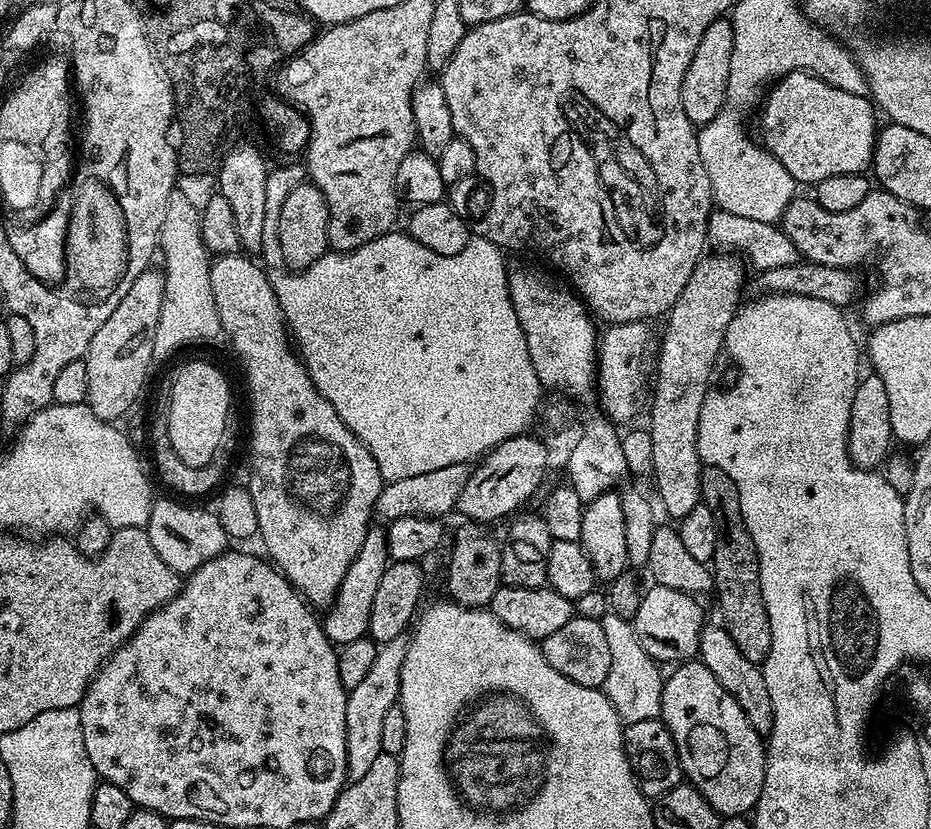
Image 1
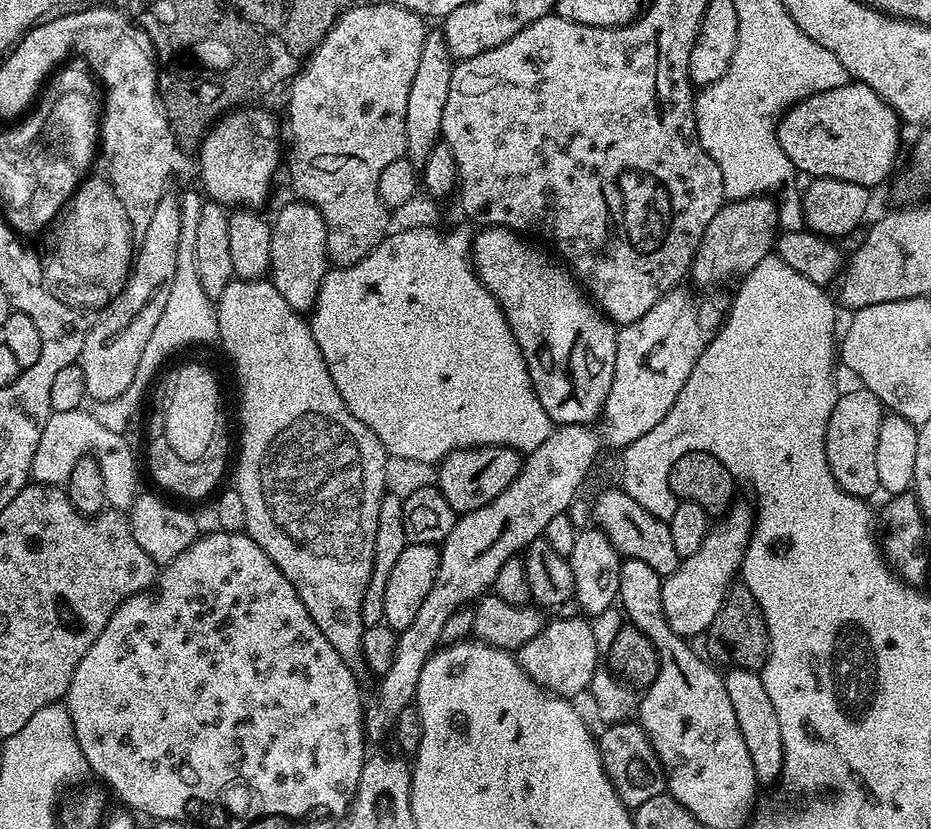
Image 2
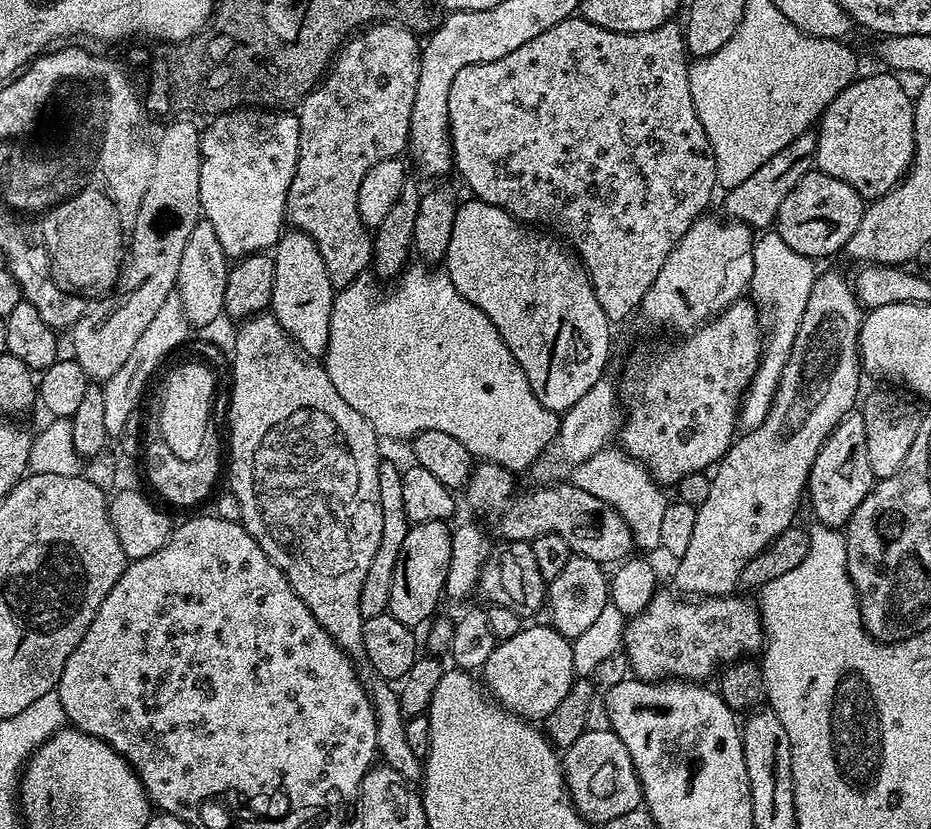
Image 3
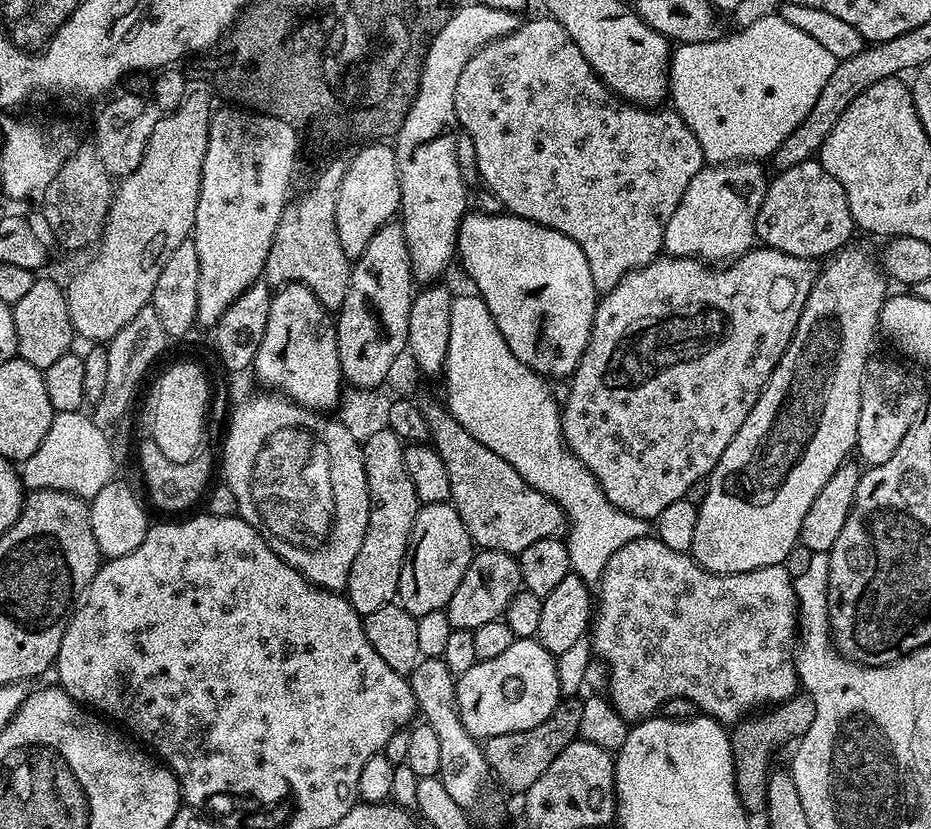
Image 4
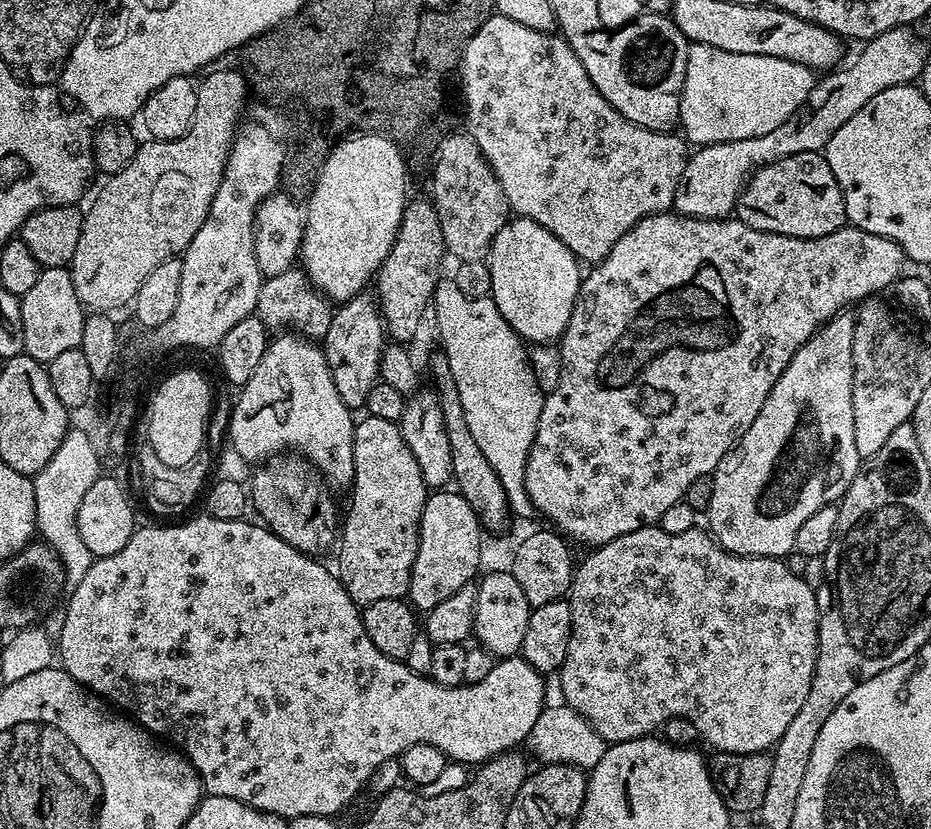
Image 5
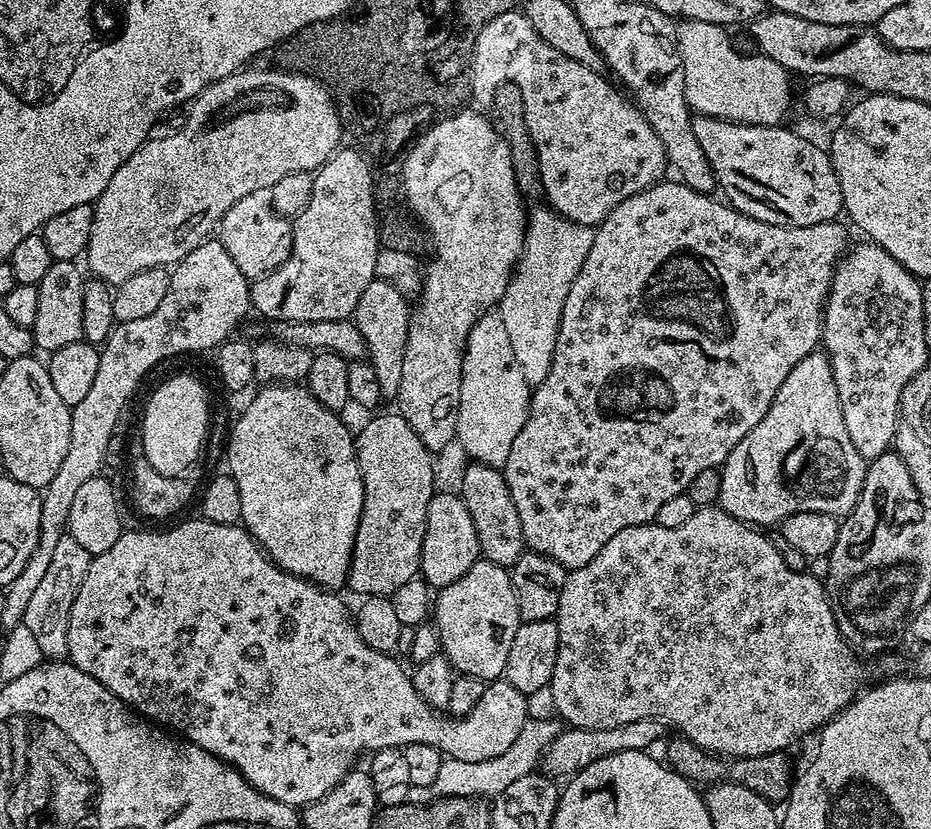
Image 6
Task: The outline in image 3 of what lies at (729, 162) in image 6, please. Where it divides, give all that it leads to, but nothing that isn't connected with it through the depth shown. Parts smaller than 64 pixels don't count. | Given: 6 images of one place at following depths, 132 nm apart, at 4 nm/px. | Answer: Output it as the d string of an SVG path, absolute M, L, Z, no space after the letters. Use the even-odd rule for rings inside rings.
M809 170L798 186L786 194L776 215L774 230L780 236L781 245L797 256L832 256L850 242L850 234L858 230L865 207L864 197L846 182L819 170Z

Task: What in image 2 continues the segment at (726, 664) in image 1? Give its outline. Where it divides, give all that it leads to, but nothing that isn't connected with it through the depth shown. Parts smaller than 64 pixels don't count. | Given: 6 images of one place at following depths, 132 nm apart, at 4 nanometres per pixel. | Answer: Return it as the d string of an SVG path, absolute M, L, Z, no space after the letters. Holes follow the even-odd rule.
M729 667L727 671L723 673L726 695L730 698L730 706L734 706L734 718L738 718L738 730L742 730L742 739L746 741L750 762L754 762L756 783L760 786L775 785L780 779L784 761L782 729L778 723L778 714L774 710L774 705L770 703L770 694L766 694L764 677L760 672L741 668Z

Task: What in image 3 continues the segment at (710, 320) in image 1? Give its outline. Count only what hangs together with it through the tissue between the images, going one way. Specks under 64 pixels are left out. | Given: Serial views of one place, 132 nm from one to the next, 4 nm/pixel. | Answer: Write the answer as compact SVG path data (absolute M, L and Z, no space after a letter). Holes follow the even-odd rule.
M809 130L798 134L790 146L782 146L770 162L758 166L750 178L745 178L741 184L727 189L724 195L723 215L730 220L739 220L753 230L768 230L776 223L776 215L790 190L798 186L801 178L808 173L816 155L816 132Z

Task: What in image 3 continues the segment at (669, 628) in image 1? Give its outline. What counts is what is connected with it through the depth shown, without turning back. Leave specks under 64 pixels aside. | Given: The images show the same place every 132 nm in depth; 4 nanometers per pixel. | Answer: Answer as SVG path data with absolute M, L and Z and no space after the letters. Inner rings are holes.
M821 271L817 275L816 281L812 283L810 298L806 300L806 310L802 314L802 322L798 326L788 360L781 367L780 381L766 418L761 424L749 427L744 437L741 435L733 439L728 453L711 473L710 494L706 494L704 501L697 507L690 547L686 549L686 554L675 561L675 587L681 593L692 598L735 593L736 583L747 570L748 563L791 526L796 516L796 507L805 499L808 475L814 466L814 458L818 458L818 450L822 450L822 442L826 442L844 415L857 407L862 377L860 324L864 317L862 305L856 299L849 281L847 284L836 272Z

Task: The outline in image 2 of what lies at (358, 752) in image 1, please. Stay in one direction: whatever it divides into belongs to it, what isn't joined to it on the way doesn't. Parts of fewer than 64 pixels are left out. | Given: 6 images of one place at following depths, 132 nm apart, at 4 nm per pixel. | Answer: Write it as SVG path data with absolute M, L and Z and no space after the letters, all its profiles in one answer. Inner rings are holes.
M562 424L553 427L540 441L540 445L527 453L521 463L518 478L486 506L473 512L465 512L457 519L454 530L439 545L440 565L430 594L422 598L414 622L399 632L394 650L394 662L390 670L379 677L376 697L364 710L364 734L369 741L380 740L393 731L398 714L416 699L418 678L422 666L432 657L440 644L442 626L446 618L459 608L471 605L477 598L491 589L498 570L508 560L523 553L529 544L543 537L549 522L565 515L576 498L581 495L580 487L600 452L600 436L595 427L587 424Z

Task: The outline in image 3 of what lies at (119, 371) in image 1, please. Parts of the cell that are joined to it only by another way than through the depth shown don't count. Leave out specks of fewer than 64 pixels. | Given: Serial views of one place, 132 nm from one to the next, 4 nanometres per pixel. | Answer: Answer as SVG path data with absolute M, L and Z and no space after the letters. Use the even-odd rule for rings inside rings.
M176 118L176 121L161 134L160 141L154 144L150 186L146 186L146 194L140 199L140 209L130 230L130 251L127 253L126 263L117 279L116 287L99 302L93 303L88 309L87 316L78 318L78 322L71 325L71 355L82 366L89 381L103 382L116 373L126 362L130 350L134 350L146 326L150 326L150 321L154 319L156 311L162 307L162 302L166 302L166 298L176 291L178 262L182 262L182 249L186 247L186 238L190 238L196 223L202 219L198 186L200 134L201 129L195 128L188 118Z

